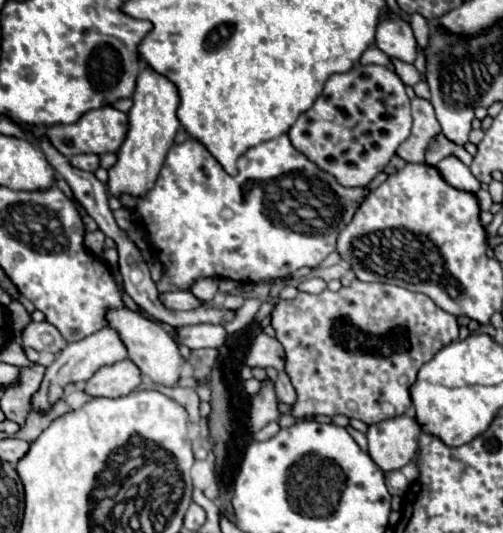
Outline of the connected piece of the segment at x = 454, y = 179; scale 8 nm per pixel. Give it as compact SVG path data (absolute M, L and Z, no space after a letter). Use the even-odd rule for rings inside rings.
M456 156L442 158L442 160L436 164L436 170L440 172L440 176L442 176L450 186L454 186L454 188L458 188L458 190L476 194L478 188L480 188L480 182L474 178L474 174L470 172L470 168L464 166Z

